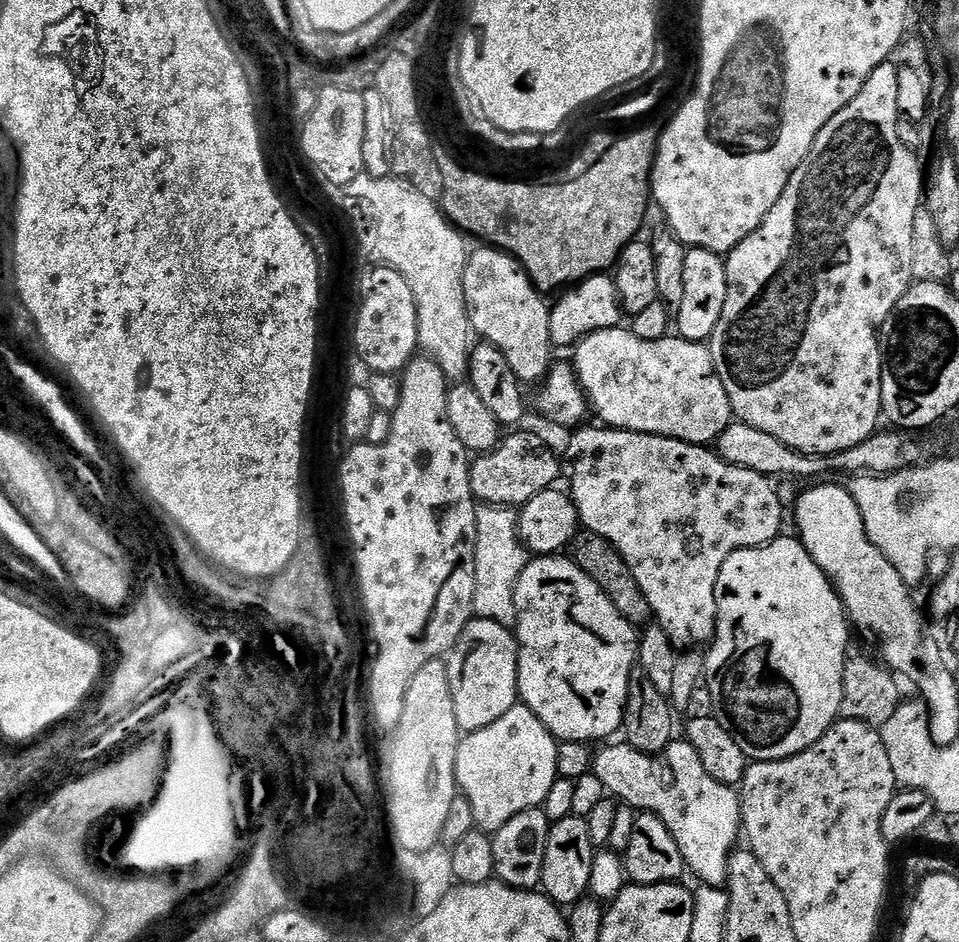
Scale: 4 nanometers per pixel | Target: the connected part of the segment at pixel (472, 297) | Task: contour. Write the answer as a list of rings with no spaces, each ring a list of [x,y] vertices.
[[[480,246],[468,257],[462,286],[468,307],[468,323],[472,325],[473,333],[481,341],[493,344],[499,352],[503,352],[506,362],[510,362],[510,370],[514,370],[521,385],[539,385],[554,364],[550,304],[533,288],[524,267],[498,248]]]

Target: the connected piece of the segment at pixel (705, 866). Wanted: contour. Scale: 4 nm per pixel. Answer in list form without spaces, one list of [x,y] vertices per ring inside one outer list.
[[[673,739],[666,751],[655,754],[640,752],[636,748],[631,748],[627,742],[609,743],[604,746],[609,746],[609,748],[595,753],[594,774],[600,779],[604,789],[611,793],[621,805],[637,813],[649,812],[662,818],[662,822],[666,822],[666,830],[670,830],[670,834],[674,834],[674,842],[678,842],[678,850],[684,859],[685,869],[689,873],[693,872],[700,879],[701,885],[719,888],[727,885],[728,859],[732,857],[737,847],[736,839],[741,839],[742,836],[740,793],[733,785],[723,784],[710,778],[710,774],[706,774],[702,766],[702,758],[698,758],[696,745],[687,739],[684,740]]]

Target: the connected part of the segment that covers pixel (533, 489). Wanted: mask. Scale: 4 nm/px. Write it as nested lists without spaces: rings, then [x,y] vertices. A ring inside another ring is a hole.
[[[512,430],[509,432],[512,432],[509,434],[508,437],[505,435],[503,439],[499,441],[499,443],[496,445],[496,447],[489,449],[488,452],[482,452],[479,453],[471,461],[470,464],[470,486],[472,487],[472,495],[476,497],[477,501],[481,505],[486,504],[498,504],[502,508],[510,508],[513,510],[519,509],[523,504],[526,502],[530,502],[530,498],[534,498],[534,494],[542,494],[542,490],[546,490],[547,488],[553,487],[557,483],[556,479],[560,476],[560,460],[558,457],[555,456],[554,453],[552,453],[552,448],[550,445],[547,444],[546,441],[543,440],[542,437],[539,436],[536,432],[516,432],[520,430]]]

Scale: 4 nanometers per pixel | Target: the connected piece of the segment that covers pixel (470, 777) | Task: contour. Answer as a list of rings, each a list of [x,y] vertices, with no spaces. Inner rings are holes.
[[[518,702],[498,722],[461,739],[456,751],[456,783],[481,832],[495,834],[514,814],[543,805],[558,778],[558,741],[530,709]]]

